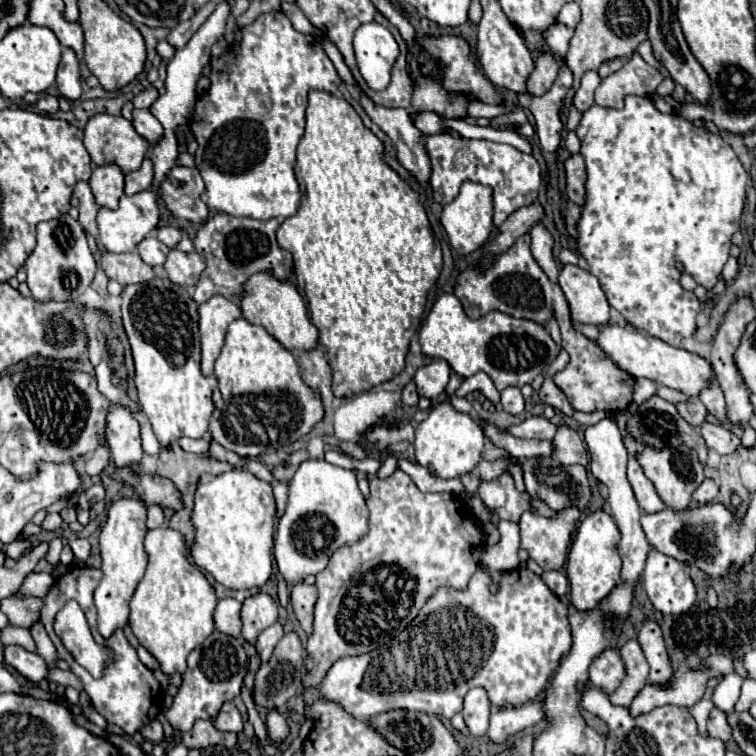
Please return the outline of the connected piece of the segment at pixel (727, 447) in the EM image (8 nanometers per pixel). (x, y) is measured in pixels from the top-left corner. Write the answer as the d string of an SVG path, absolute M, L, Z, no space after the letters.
M704 422L700 426L700 432L702 432L702 438L706 440L706 446L716 450L718 454L732 454L742 446L742 440L736 434L732 434L726 426Z

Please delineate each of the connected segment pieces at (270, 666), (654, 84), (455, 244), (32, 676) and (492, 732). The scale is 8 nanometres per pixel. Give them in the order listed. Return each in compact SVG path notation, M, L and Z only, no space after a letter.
M288 632L278 646L274 648L270 660L262 662L256 676L254 676L254 690L252 698L258 706L272 710L272 708L282 708L298 690L300 678L302 678L302 662L304 662L304 646L302 640L298 638L296 632Z
M634 52L632 58L618 72L602 80L596 90L596 104L620 110L626 96L652 96L664 78L664 72L646 64L642 56Z
M464 182L460 186L460 194L442 210L442 218L440 218L452 248L462 254L468 256L472 252L476 252L480 246L484 246L484 242L490 238L494 224L492 224L492 196L490 190L486 186L480 186L476 182Z
M6 646L4 648L4 660L32 682L40 682L42 678L46 678L48 664L36 652L28 652L22 646Z
M536 698L534 702L526 702L520 708L508 706L508 708L500 708L490 716L490 728L488 728L488 738L492 742L504 742L506 738L518 734L520 730L534 726L536 722L540 722L540 712L542 712L544 700Z

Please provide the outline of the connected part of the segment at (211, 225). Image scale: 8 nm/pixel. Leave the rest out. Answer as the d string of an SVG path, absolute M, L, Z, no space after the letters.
M218 212L214 218L202 224L194 238L196 252L206 256L206 270L200 276L194 292L194 300L198 304L206 302L212 294L220 294L226 298L240 300L244 282L262 270L270 270L274 276L288 280L292 274L292 254L282 250L276 244L276 228L280 222L276 218L270 220L254 220L254 218L236 218L224 212Z

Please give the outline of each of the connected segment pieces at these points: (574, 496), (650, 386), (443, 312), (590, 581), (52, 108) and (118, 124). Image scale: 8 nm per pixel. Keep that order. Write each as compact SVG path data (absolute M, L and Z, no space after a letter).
M524 458L522 460L524 470L524 484L530 496L540 498L546 502L552 510L562 512L568 506L576 506L580 512L584 512L590 506L592 500L592 482L588 476L588 468L584 466L562 466L556 458Z
M638 378L636 380L636 386L634 386L634 402L636 404L646 402L650 396L654 396L654 392L656 392L656 384L652 380Z
M442 294L434 302L420 328L420 346L426 356L446 360L450 368L464 378L478 370L486 372L498 390L532 384L538 374L546 372L560 350L560 346L552 342L548 330L536 322L518 320L504 312L490 312L484 318L470 320L454 294Z
M606 512L588 514L574 534L570 554L568 554L568 580L570 580L570 602L576 610L592 610L596 608L616 586L622 584L622 558L618 554L620 532L612 516Z
M46 94L46 96L42 96L40 100L38 100L38 110L40 112L46 112L46 114L54 114L54 112L58 112L58 98L56 96L50 96L50 94Z
M96 114L94 118L88 120L84 128L84 146L92 162L96 162L98 166L118 164L124 174L138 170L148 152L148 140L134 130L132 122L128 122L122 116L110 116L110 114Z

